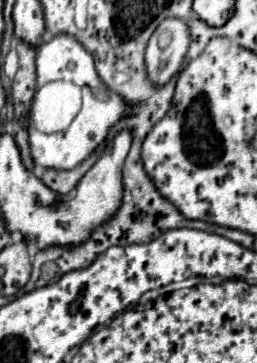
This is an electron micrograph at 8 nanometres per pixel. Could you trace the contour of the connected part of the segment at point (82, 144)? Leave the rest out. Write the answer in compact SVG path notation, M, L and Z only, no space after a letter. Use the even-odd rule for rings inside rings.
M60 33L52 41L42 43L38 47L36 75L38 75L36 79L38 87L50 81L70 81L82 89L82 111L78 113L78 117L72 121L72 125L66 131L46 135L36 129L34 121L30 123L30 151L32 151L34 163L42 167L52 167L52 169L74 169L106 139L106 133L110 131L110 127L118 123L122 115L130 111L130 107L124 103L120 95L110 91L100 81L100 77L94 71L92 55L72 35Z

